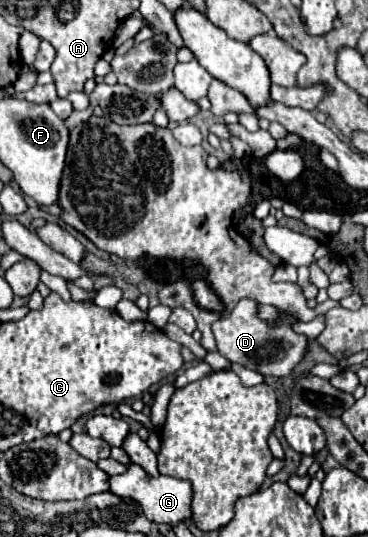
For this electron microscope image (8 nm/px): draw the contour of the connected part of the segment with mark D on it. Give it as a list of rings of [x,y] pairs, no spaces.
[[[242,299],[226,319],[218,319],[212,323],[212,333],[216,337],[218,353],[224,355],[232,363],[240,363],[246,369],[258,371],[260,375],[272,375],[272,377],[288,377],[296,365],[302,361],[302,357],[308,351],[308,337],[298,335],[292,329],[292,323],[282,323],[286,317],[298,319],[294,313],[280,311],[280,315],[272,321],[260,319],[258,317],[258,307],[260,303],[256,299]]]

